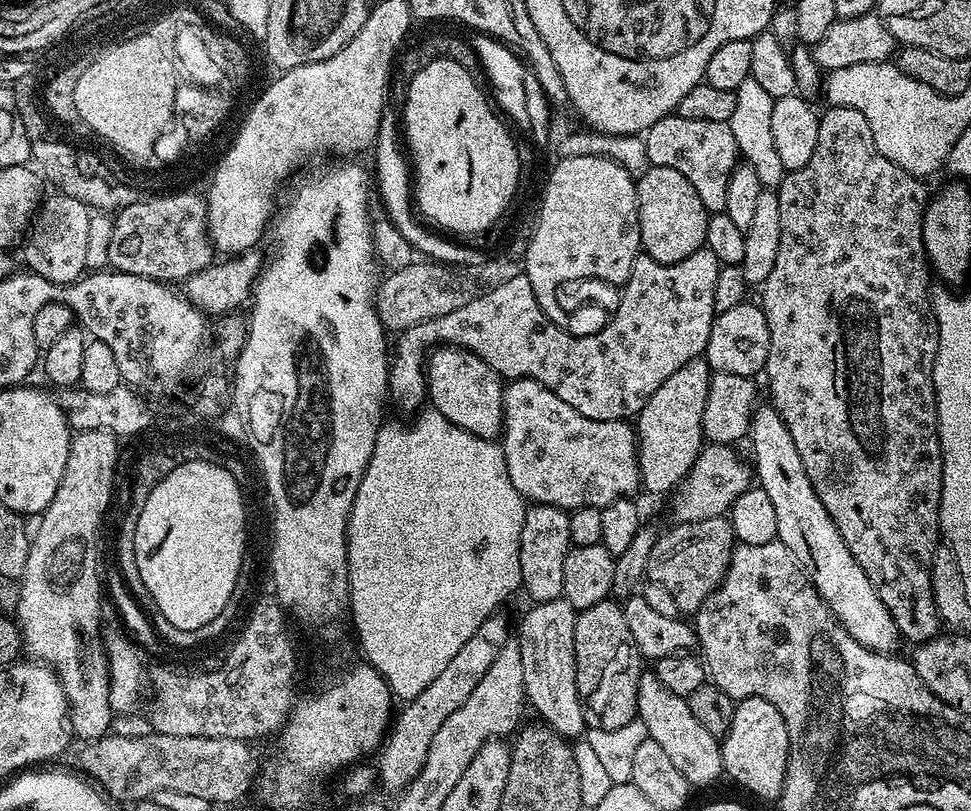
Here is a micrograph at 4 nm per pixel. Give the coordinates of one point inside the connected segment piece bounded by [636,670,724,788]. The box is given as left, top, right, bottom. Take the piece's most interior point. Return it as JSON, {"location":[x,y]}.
{"location":[695,751]}

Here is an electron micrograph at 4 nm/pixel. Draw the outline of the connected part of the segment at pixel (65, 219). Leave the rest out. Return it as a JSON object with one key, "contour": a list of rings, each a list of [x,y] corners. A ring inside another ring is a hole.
{"contour":[[[52,194],[41,203],[27,233],[24,244],[24,260],[29,273],[46,278],[52,284],[76,284],[86,272],[86,241],[90,210],[78,198]]]}

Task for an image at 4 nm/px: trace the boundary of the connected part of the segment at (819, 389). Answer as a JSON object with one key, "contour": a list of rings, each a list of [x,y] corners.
{"contour":[[[828,106],[825,109],[825,112],[822,112],[820,116],[818,142],[814,145],[814,154],[810,157],[810,162],[806,162],[806,166],[802,166],[798,170],[787,173],[779,188],[775,189],[778,200],[778,212],[781,214],[781,237],[778,241],[777,258],[774,260],[773,270],[771,270],[769,277],[766,278],[762,285],[764,293],[758,297],[759,303],[766,314],[766,326],[770,326],[770,354],[764,363],[763,375],[765,377],[768,376],[768,396],[772,399],[769,400],[771,407],[776,409],[776,413],[782,418],[786,430],[790,432],[790,438],[794,440],[798,458],[802,460],[802,466],[806,470],[806,478],[810,478],[810,486],[814,486],[814,494],[818,494],[818,502],[822,502],[822,506],[826,506],[826,514],[830,514],[834,526],[838,526],[838,534],[842,534],[842,538],[846,542],[850,554],[854,554],[858,566],[862,566],[866,578],[870,578],[870,586],[874,586],[874,590],[878,594],[880,601],[886,606],[890,618],[894,618],[894,626],[897,633],[903,639],[905,636],[912,643],[912,646],[919,646],[928,640],[932,640],[935,636],[941,635],[942,632],[942,621],[936,610],[936,603],[932,594],[932,558],[938,551],[936,543],[941,543],[942,540],[942,533],[940,531],[942,458],[940,457],[940,438],[936,434],[936,391],[932,385],[931,373],[936,351],[938,350],[938,342],[936,341],[935,323],[929,319],[925,312],[926,301],[930,296],[930,291],[928,292],[928,272],[930,265],[925,257],[924,243],[922,242],[922,222],[924,221],[924,210],[926,207],[926,195],[924,196],[925,181],[911,176],[909,172],[902,170],[902,166],[890,162],[890,158],[886,158],[876,149],[876,143],[870,134],[870,122],[866,122],[866,118],[856,108]]]}

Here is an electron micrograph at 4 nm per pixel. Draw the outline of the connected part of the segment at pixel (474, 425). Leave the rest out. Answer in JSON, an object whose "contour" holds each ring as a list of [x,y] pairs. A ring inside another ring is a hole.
{"contour":[[[440,346],[426,360],[426,396],[431,407],[454,426],[483,440],[495,441],[504,426],[504,389],[501,377],[482,358],[464,348]]]}

